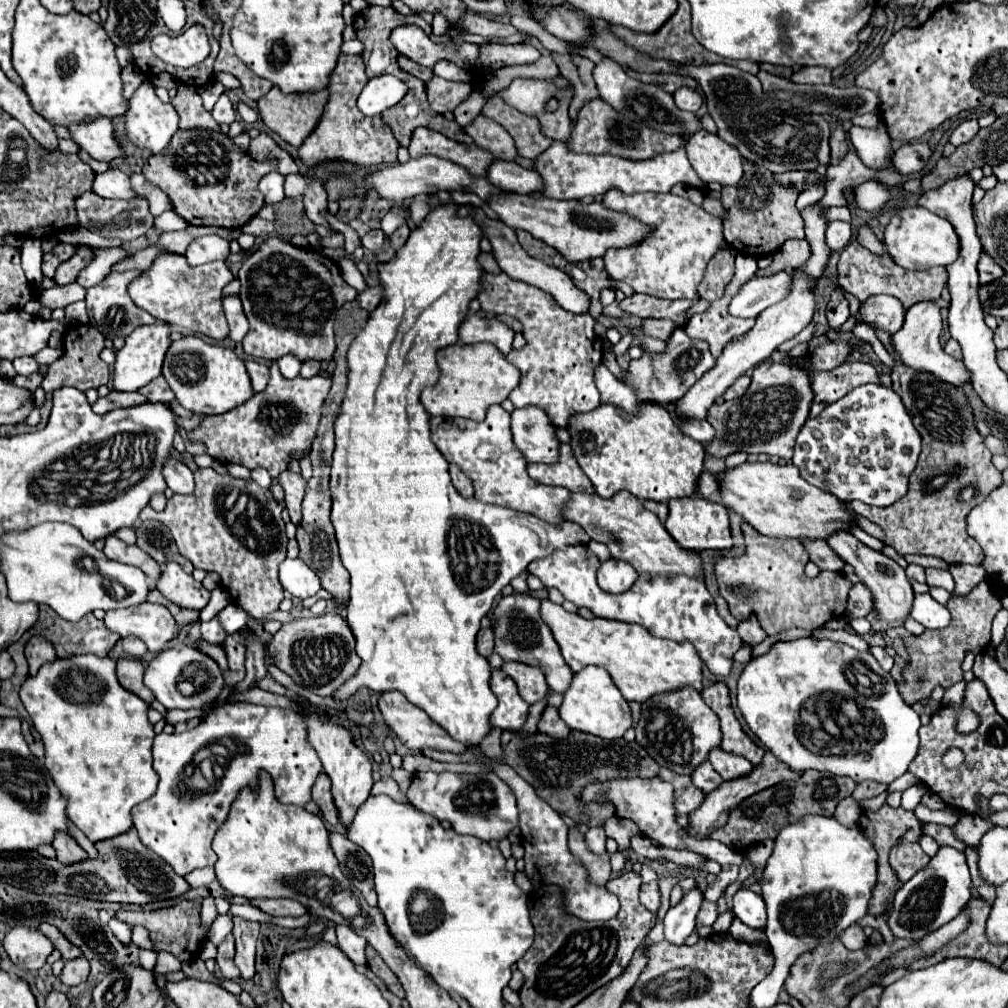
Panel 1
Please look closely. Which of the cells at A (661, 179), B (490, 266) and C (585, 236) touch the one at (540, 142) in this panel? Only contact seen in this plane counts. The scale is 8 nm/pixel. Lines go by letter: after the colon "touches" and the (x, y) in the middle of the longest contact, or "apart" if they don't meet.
A: touches (544, 151)
B: apart
C: apart

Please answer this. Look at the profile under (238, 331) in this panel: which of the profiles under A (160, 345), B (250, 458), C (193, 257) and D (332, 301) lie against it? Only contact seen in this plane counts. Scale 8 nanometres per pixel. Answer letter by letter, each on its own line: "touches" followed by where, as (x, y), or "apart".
A: apart
B: apart
C: apart
D: touches (246, 317)

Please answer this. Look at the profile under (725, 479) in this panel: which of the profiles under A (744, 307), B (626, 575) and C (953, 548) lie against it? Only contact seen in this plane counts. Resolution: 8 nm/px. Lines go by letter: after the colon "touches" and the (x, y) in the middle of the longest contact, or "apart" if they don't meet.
A: apart
B: apart
C: touches (848, 509)

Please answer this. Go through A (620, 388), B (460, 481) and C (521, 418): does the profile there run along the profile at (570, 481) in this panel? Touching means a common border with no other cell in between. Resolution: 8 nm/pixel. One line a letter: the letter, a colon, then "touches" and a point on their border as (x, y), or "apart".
A: apart
B: apart
C: touches (547, 462)

